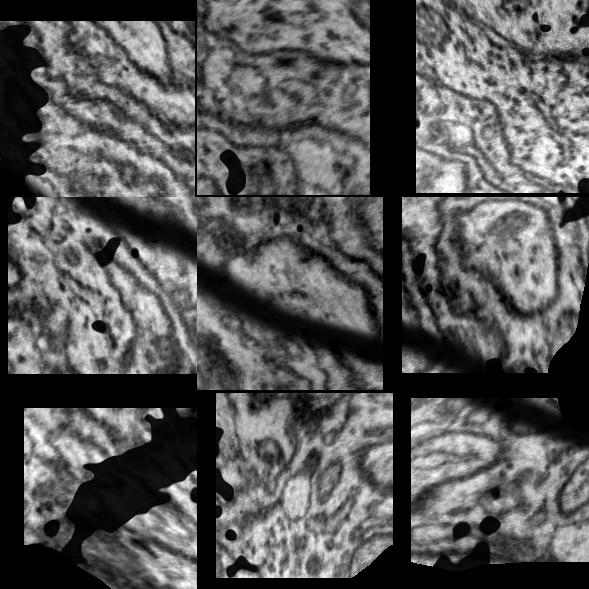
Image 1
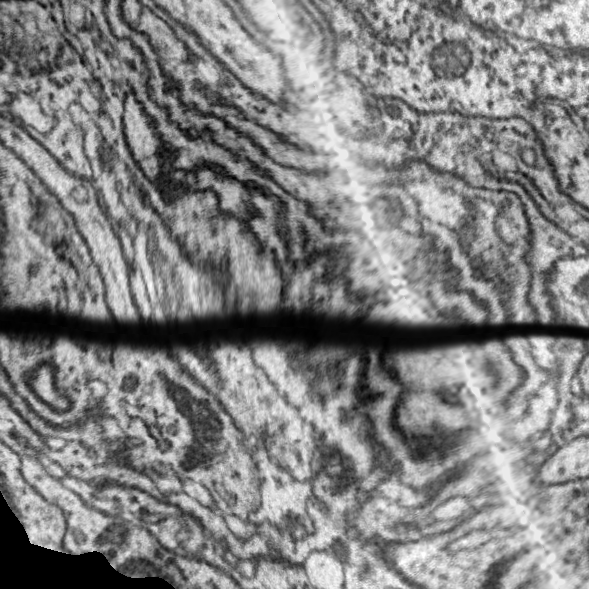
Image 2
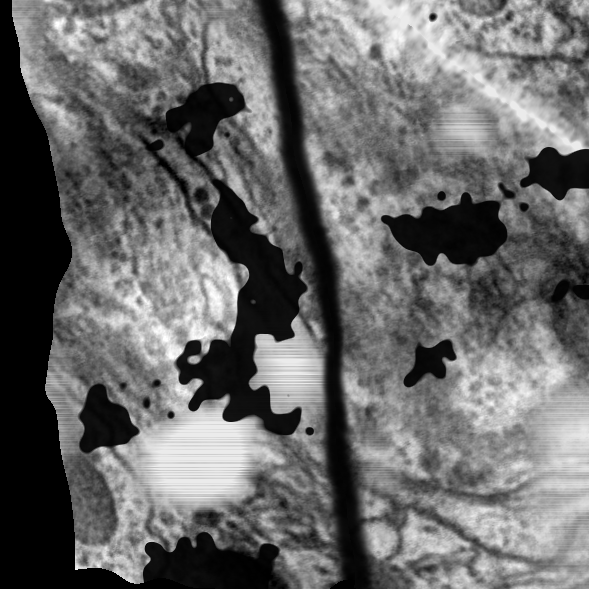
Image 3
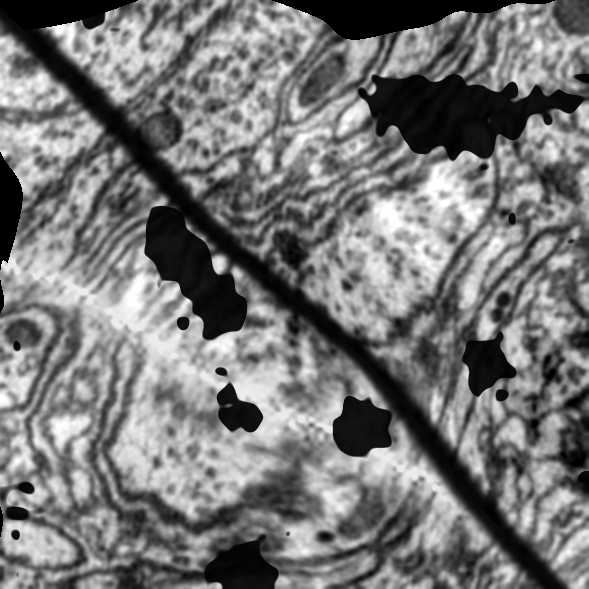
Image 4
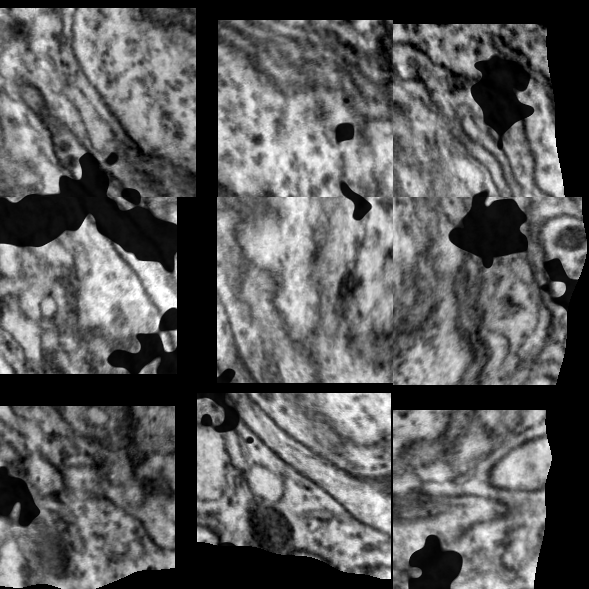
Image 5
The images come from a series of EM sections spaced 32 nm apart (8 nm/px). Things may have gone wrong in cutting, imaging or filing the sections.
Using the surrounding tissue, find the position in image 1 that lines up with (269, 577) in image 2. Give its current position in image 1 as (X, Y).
(252, 529)

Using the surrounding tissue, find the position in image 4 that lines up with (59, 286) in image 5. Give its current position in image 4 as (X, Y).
(509, 467)

